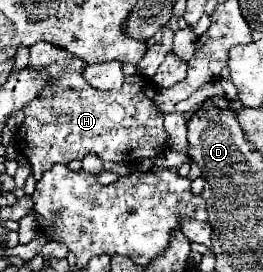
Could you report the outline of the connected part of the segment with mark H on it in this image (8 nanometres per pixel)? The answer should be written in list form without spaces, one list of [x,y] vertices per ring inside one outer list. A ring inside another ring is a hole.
[[[36,43],[30,47],[30,67],[44,69],[52,77],[52,81],[48,81],[48,85],[40,91],[40,97],[30,101],[22,109],[26,119],[16,131],[18,151],[22,151],[22,155],[32,165],[32,177],[36,181],[40,181],[42,173],[48,171],[52,165],[56,165],[56,163],[68,165],[70,161],[82,159],[88,153],[98,155],[102,161],[136,163],[138,155],[140,155],[140,159],[158,157],[168,149],[166,133],[164,133],[164,125],[162,125],[164,119],[158,113],[156,103],[154,103],[156,89],[154,89],[152,81],[148,81],[146,77],[142,77],[142,75],[126,77],[120,91],[98,91],[84,81],[82,73],[86,69],[86,63],[80,61],[80,57],[68,53],[66,49],[56,49],[56,45],[48,45],[48,43]]]

